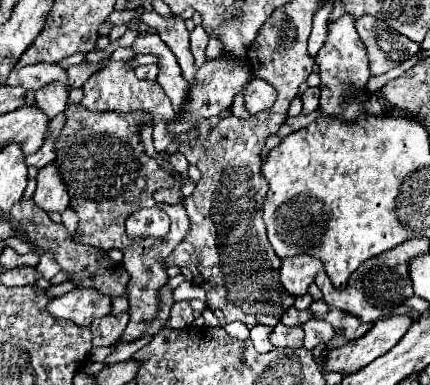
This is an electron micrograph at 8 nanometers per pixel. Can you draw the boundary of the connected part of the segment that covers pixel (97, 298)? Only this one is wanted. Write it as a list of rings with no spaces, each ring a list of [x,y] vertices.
[[[72,290],[48,304],[54,318],[68,318],[78,326],[90,326],[92,320],[112,312],[112,298],[98,290]]]

